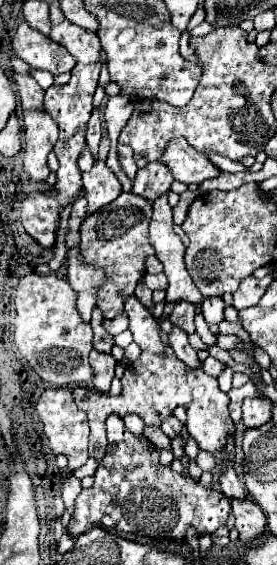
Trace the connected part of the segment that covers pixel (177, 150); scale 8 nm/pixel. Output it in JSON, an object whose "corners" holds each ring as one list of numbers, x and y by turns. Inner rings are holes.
{"corners":[[183,138,169,140,169,144,165,146,165,154,161,154,159,160,165,162,173,178,183,184,201,184,203,180,221,174,205,154,191,148]]}

